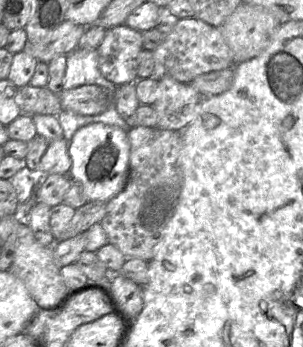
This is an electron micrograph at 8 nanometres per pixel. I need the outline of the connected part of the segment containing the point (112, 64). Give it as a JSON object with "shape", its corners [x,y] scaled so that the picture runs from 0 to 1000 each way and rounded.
{"shape":[[[416,69],[350,86],[320,138],[330,207],[383,248],[446,239],[455,231],[455,161],[472,141],[469,92]]]}

